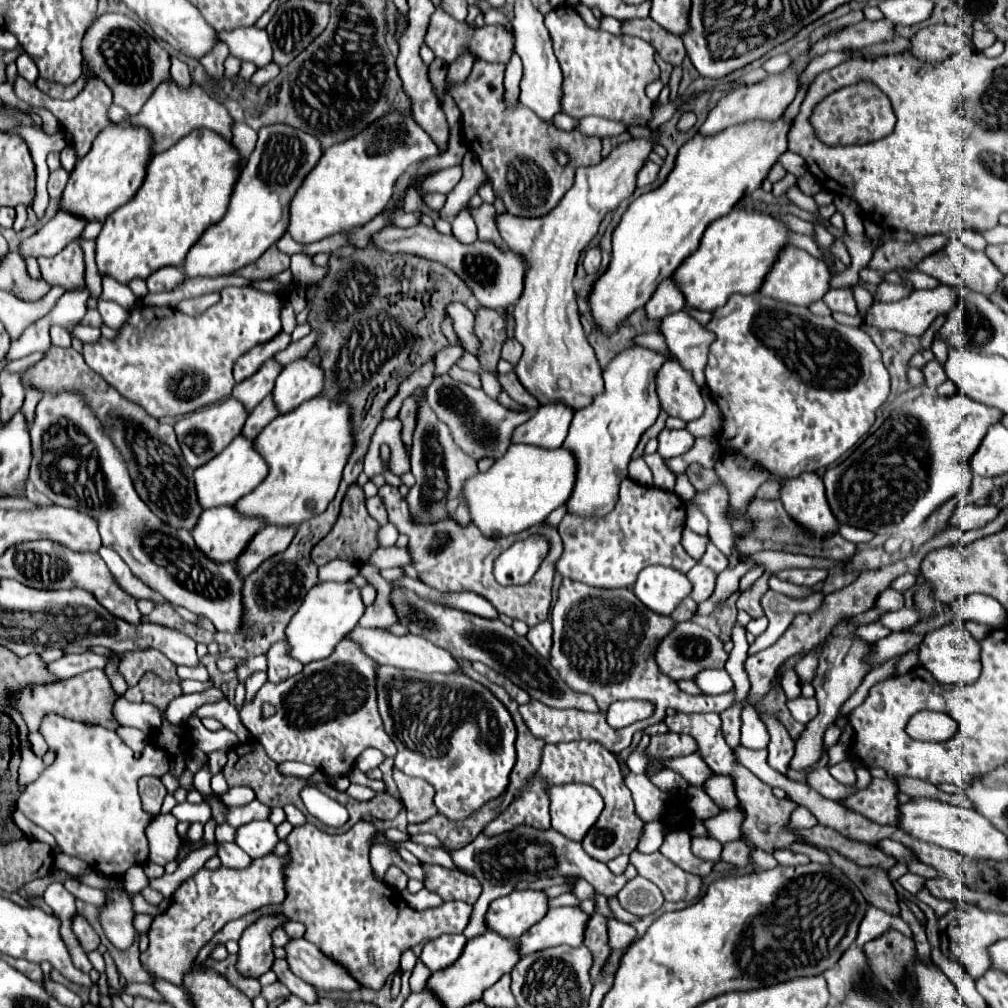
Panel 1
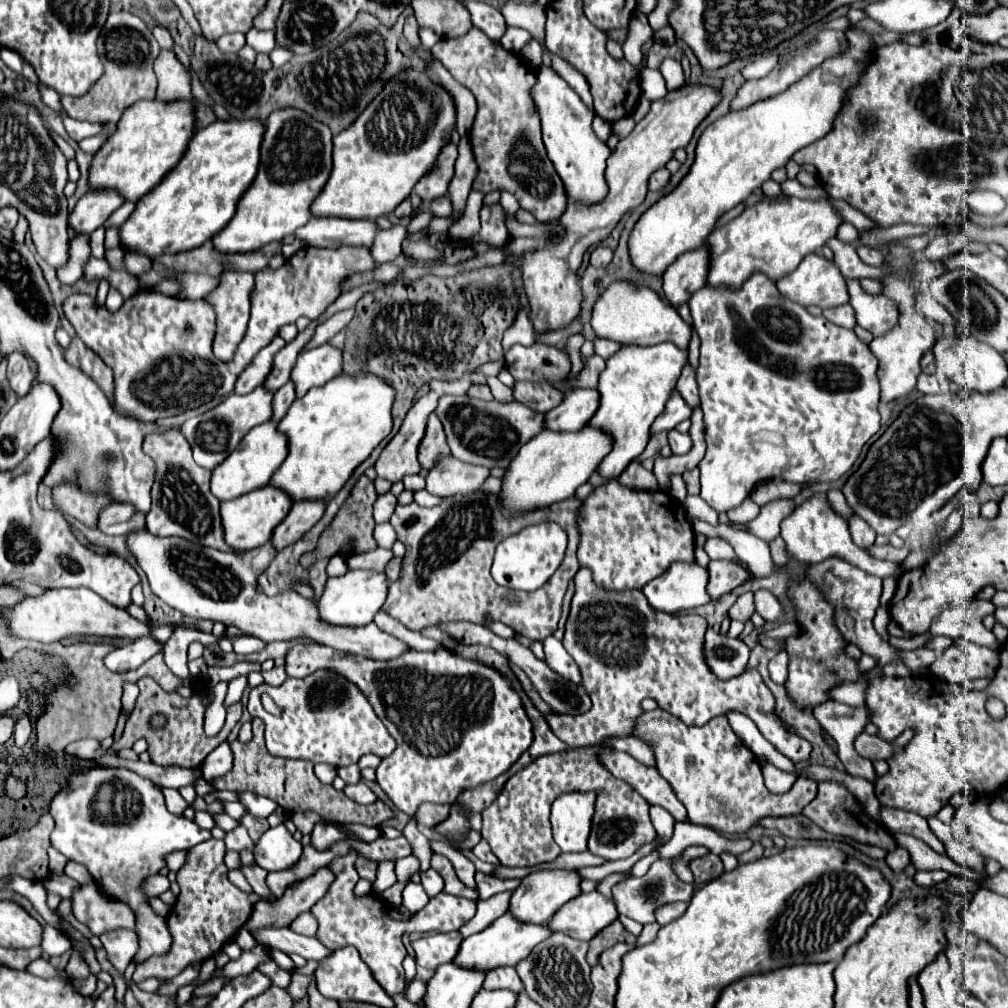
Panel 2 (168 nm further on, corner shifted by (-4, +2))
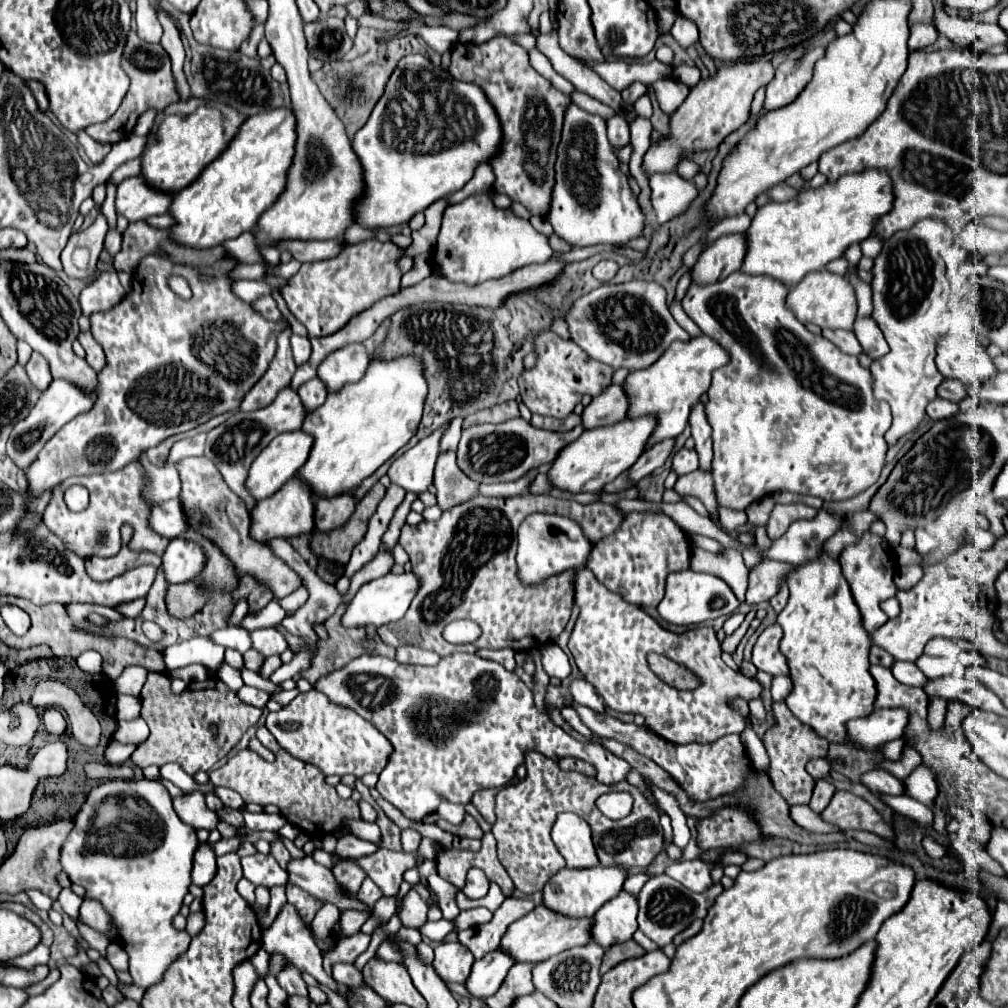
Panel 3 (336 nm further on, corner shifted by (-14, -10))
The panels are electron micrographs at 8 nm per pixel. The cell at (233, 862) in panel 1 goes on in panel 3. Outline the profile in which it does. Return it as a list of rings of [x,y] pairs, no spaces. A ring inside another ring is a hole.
[[[286,904],[286,906],[282,908],[282,912],[278,914],[278,918],[274,920],[274,924],[272,924],[268,930],[264,930],[264,934],[262,934],[262,948],[264,948],[266,952],[280,952],[280,954],[284,954],[290,964],[294,964],[294,966],[298,966],[300,970],[312,974],[320,984],[328,986],[332,992],[338,992],[338,982],[324,972],[320,948],[314,944],[310,932],[306,930],[304,920],[300,918],[300,914],[296,912],[294,906]]]

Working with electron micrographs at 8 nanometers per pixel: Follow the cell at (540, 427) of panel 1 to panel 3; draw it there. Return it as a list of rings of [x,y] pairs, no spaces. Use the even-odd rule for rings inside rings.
[[[612,384],[604,394],[596,396],[590,406],[584,408],[582,424],[586,430],[596,426],[614,424],[626,418],[628,414],[628,396],[624,392],[622,384]]]

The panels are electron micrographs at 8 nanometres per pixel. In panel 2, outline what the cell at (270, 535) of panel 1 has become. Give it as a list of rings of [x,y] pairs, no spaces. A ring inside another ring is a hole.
[[[320,500],[296,502],[288,512],[288,516],[274,528],[274,534],[270,538],[272,546],[276,546],[276,550],[282,550],[284,546],[300,540],[322,518],[324,510],[326,510],[326,504]]]

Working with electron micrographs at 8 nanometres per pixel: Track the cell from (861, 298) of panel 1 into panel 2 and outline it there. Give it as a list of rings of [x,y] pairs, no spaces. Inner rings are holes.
[[[834,236],[834,238],[830,238],[830,240],[826,242],[826,246],[834,250],[834,256],[836,256],[834,262],[836,262],[836,266],[840,268],[840,272],[844,274],[844,278],[866,278],[866,276],[876,278],[876,280],[882,280],[882,278],[884,278],[884,266],[872,268],[872,266],[864,264],[864,262],[860,260],[860,256],[856,254],[854,244],[842,242],[842,240],[838,240],[838,238]]]

